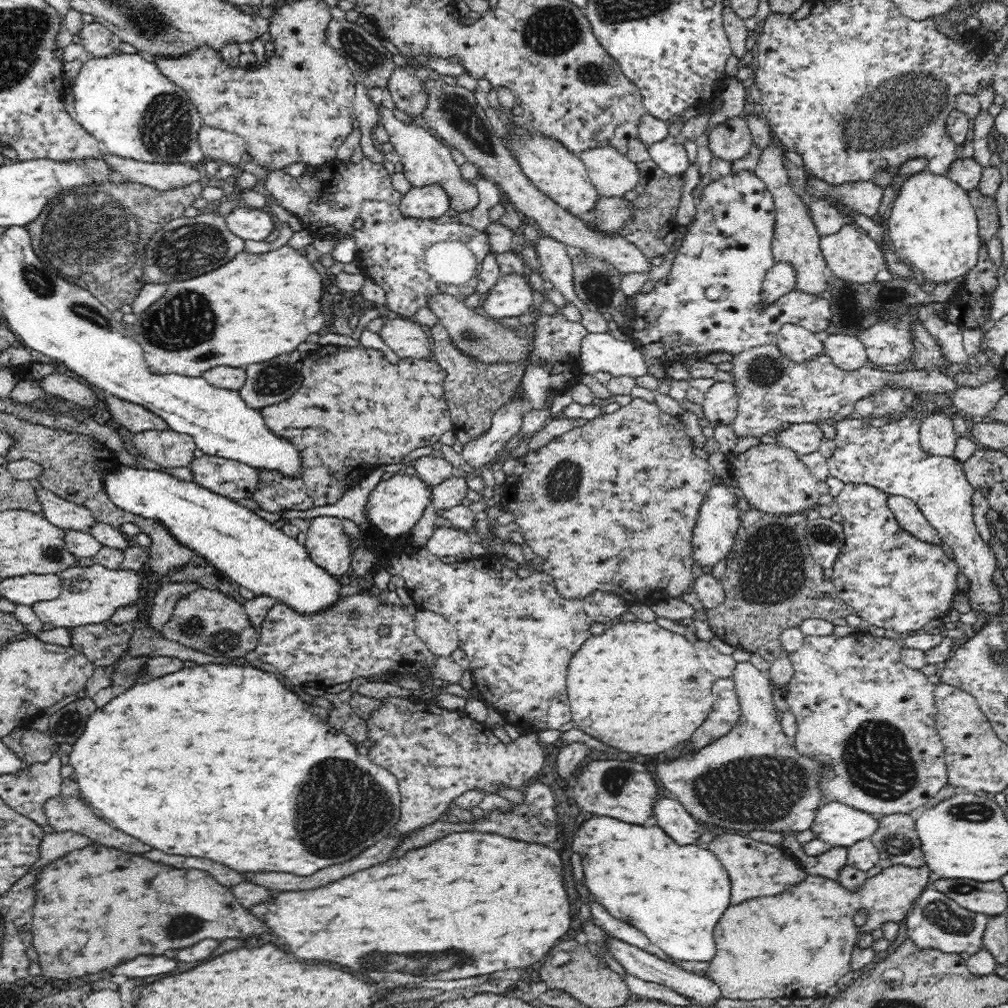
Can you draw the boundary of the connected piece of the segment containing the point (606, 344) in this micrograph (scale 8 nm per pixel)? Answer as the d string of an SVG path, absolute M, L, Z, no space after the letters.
M606 330L584 336L580 359L584 374L602 371L636 379L647 373L639 347L632 340L617 340Z

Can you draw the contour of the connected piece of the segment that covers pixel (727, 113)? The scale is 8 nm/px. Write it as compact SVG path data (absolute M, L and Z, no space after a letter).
M736 78L726 80L717 95L720 106L718 105L710 118L710 127L714 128L716 124L724 122L726 118L740 117L745 110L744 98L746 98L746 88L743 84L738 83Z

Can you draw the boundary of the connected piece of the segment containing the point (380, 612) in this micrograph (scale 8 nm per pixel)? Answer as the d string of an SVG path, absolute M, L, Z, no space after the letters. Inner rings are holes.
M347 589L342 592L331 607L313 613L300 613L286 603L277 602L268 614L265 615L260 626L259 643L251 656L255 656L263 663L277 668L290 684L303 686L308 691L322 692L323 689L354 682L356 678L365 678L368 682L388 682L396 684L402 678L413 678L422 686L426 685L426 678L437 664L437 657L416 636L414 612L403 607L400 602L386 604L379 596L371 591L358 592L356 589ZM380 628L388 628L386 634L380 634Z

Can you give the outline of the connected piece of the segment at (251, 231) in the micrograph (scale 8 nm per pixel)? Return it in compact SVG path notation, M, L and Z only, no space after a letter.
M261 207L236 208L225 219L228 228L245 241L266 240L279 225L274 214Z

